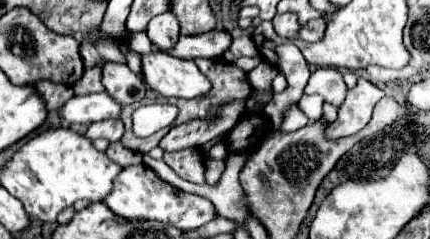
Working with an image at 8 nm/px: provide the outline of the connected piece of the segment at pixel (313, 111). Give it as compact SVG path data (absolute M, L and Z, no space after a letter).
M303 95L299 101L301 111L309 117L309 121L315 121L321 117L321 107L323 107L323 97L319 95Z

